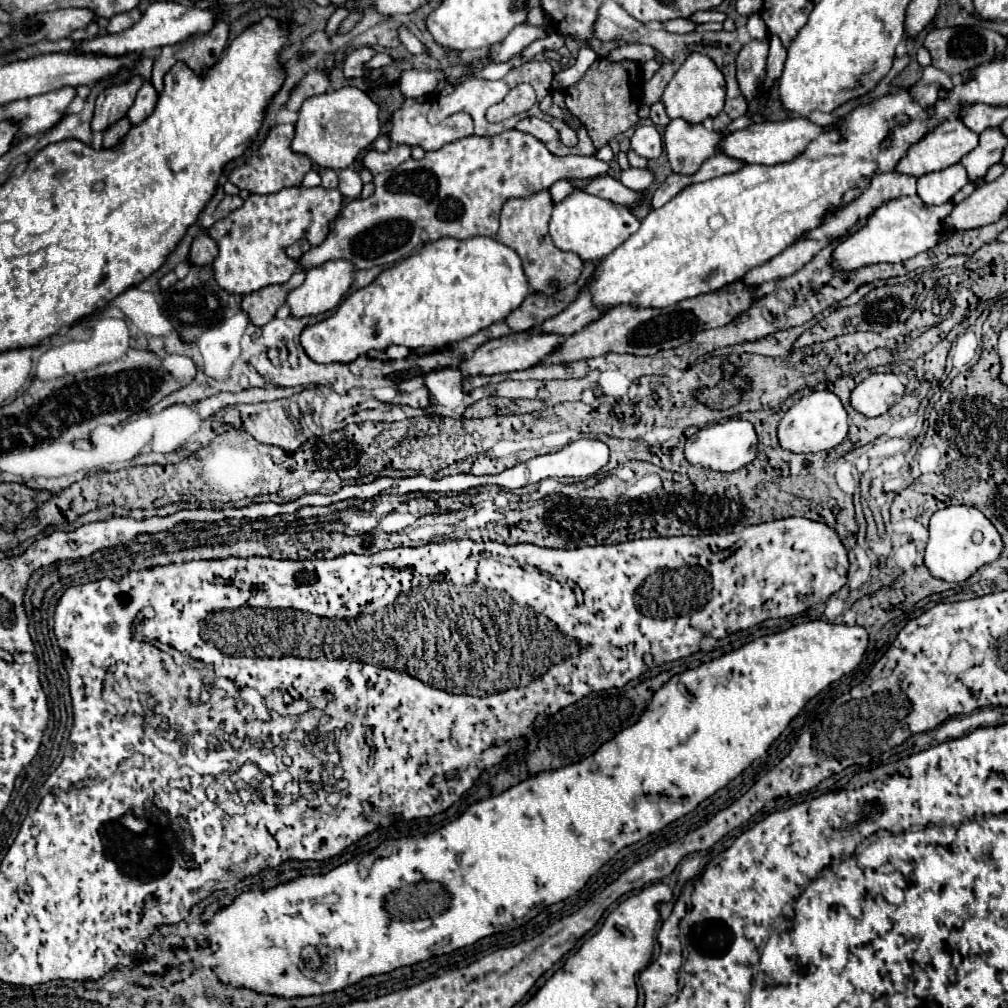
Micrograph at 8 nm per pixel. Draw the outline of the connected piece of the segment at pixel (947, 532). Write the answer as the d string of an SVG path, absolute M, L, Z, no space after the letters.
M949 506L937 510L929 522L929 542L925 550L925 566L931 576L947 582L963 582L983 564L999 558L1003 542L995 526L971 506Z

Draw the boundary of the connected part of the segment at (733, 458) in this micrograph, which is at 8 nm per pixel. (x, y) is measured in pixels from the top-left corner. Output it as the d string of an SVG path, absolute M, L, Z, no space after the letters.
M727 420L709 428L701 428L697 434L687 438L685 458L693 466L705 466L717 472L735 472L749 464L757 454L757 434L753 424L747 420Z

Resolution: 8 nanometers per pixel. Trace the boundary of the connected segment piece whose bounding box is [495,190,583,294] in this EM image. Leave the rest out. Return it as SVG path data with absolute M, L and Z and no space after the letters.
M541 190L531 198L509 198L503 204L501 228L495 236L499 242L503 242L505 246L513 248L519 254L531 288L543 294L555 294L557 290L575 282L583 268L583 260L577 254L567 254L555 248L547 230L551 220L551 210L553 210L553 200L547 190Z

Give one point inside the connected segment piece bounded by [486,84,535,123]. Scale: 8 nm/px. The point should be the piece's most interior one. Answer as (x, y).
(520, 99)

